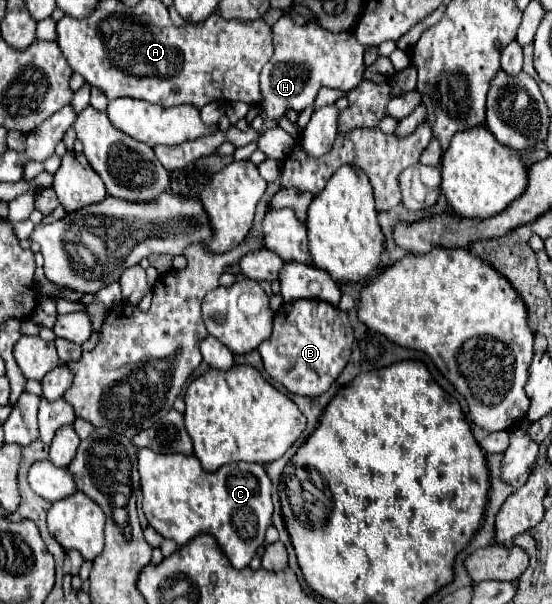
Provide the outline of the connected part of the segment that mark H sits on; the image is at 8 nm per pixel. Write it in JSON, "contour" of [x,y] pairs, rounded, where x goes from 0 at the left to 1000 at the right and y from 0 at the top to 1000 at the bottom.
{"contour":[[[509,26],[495,40],[495,73],[498,73],[498,89],[491,99],[476,109],[473,116],[473,152],[476,152],[476,185],[487,189],[491,195],[509,195],[520,182],[553,182],[556,175],[567,175],[574,152],[592,142],[592,146],[614,146],[614,149],[639,149],[654,132],[661,119],[661,103],[658,103],[658,86],[661,76],[647,70],[639,53],[596,53],[585,50],[578,40],[560,36],[553,43],[534,40],[524,26]]]}

